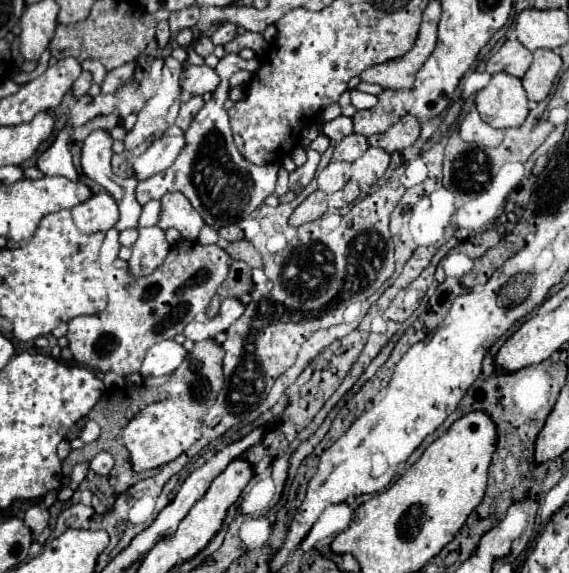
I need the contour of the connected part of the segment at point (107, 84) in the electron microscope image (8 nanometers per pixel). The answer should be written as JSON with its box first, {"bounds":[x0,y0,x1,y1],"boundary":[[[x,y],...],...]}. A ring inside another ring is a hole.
{"bounds":[101,60,137,93],"boundary":[[[131,60],[131,62],[125,62],[123,66],[117,66],[115,70],[107,70],[107,76],[101,84],[101,93],[115,92],[115,88],[119,84],[123,84],[127,78],[131,78],[135,74],[135,66],[137,66],[137,62]]]}

